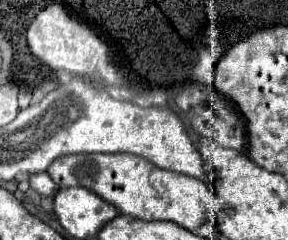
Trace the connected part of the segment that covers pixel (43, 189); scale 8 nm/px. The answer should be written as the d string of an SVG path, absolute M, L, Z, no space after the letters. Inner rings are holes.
M47 172L31 176L31 178L29 178L29 184L31 184L31 188L37 190L41 196L53 196L53 194L59 190L59 186L51 180L51 176L49 176Z

